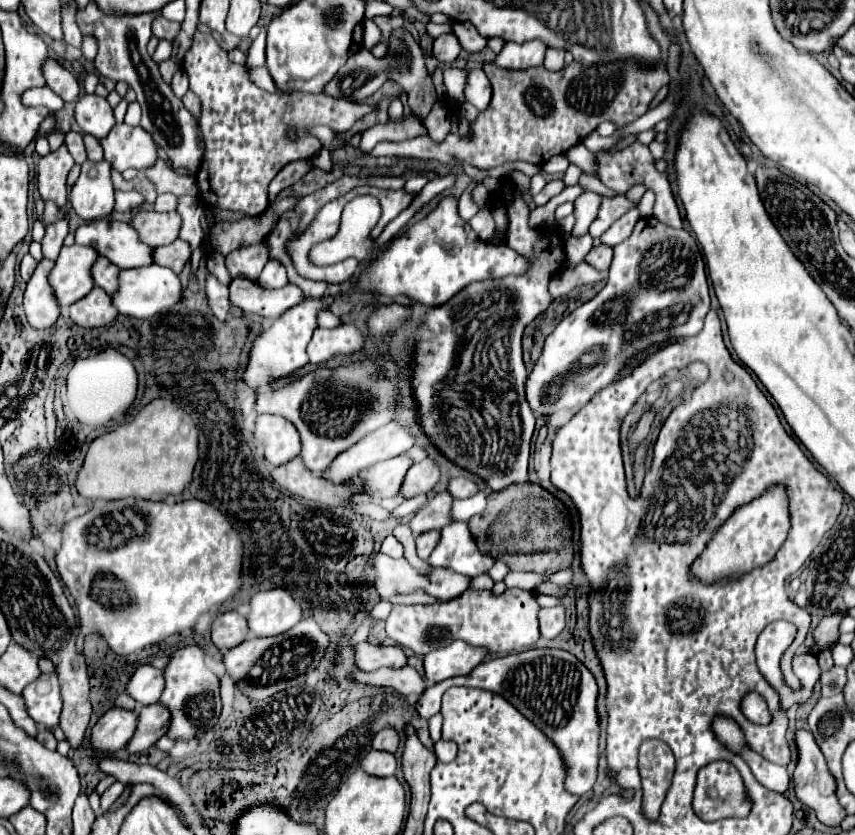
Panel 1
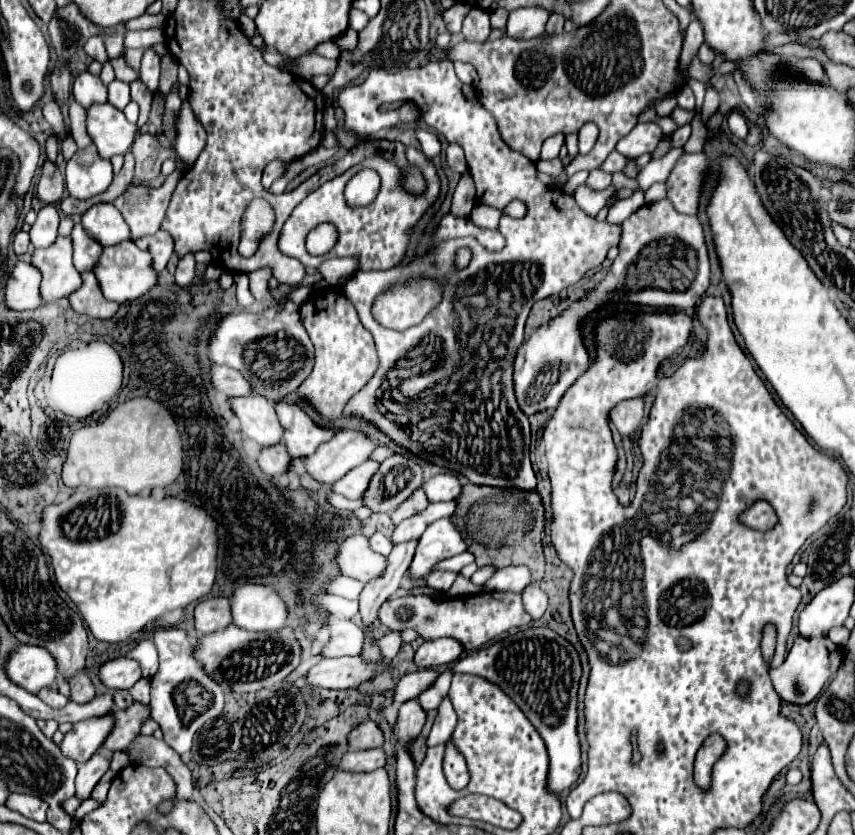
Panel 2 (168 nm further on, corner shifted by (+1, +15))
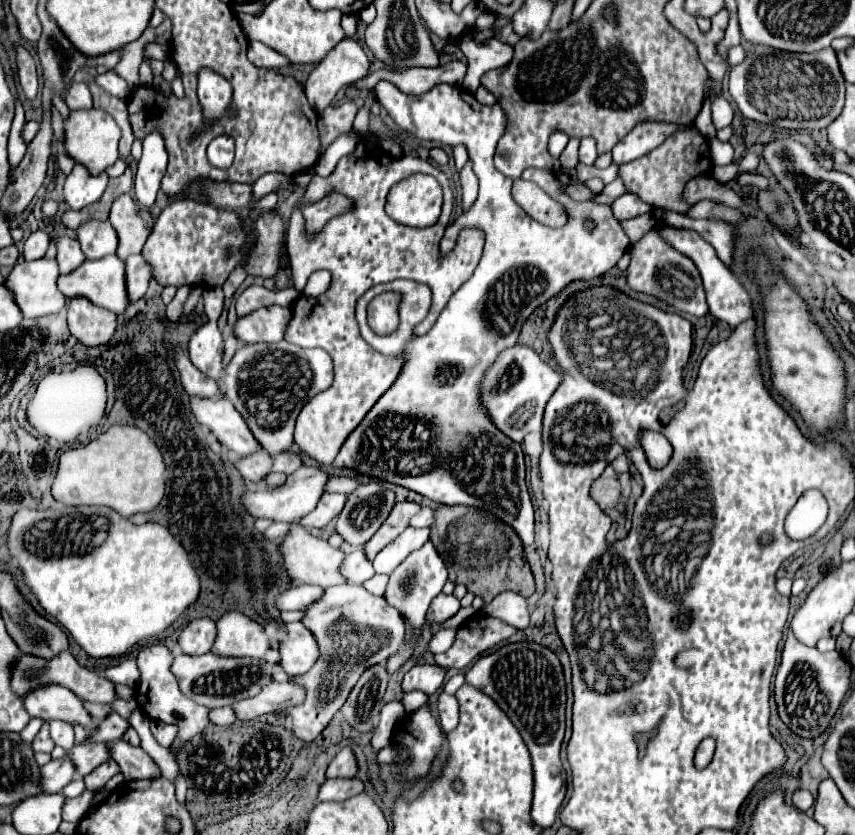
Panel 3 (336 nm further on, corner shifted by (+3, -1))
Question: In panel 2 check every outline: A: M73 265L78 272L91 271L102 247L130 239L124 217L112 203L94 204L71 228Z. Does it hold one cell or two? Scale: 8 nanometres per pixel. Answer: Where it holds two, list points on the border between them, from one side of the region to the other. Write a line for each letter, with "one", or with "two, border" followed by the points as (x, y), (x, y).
A: two, border (79, 221), (82, 228), (103, 246)

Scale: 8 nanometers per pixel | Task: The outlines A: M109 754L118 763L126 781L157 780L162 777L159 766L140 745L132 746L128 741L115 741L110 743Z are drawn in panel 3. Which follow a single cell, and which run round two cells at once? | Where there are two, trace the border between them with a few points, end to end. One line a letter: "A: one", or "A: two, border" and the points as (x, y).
A: one

